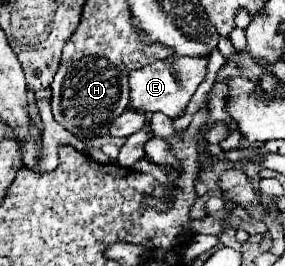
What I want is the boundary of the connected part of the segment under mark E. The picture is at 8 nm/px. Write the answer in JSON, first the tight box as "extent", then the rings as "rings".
{"extent":[130,55,210,119],"rings":[[[204,55],[204,57],[178,57],[176,65],[174,65],[176,73],[170,71],[168,61],[158,61],[158,63],[152,63],[150,67],[130,71],[130,107],[138,109],[138,111],[146,111],[146,113],[162,111],[164,115],[176,119],[186,109],[196,87],[206,79],[208,61],[210,61],[208,55]]]}

